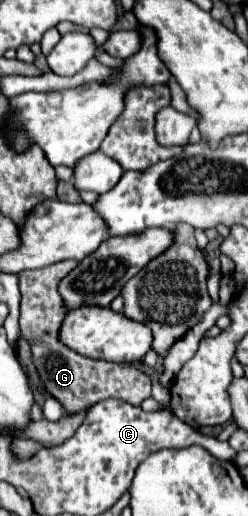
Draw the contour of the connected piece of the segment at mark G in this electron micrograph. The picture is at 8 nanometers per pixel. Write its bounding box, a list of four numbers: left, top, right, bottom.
[18,261,150,415]

